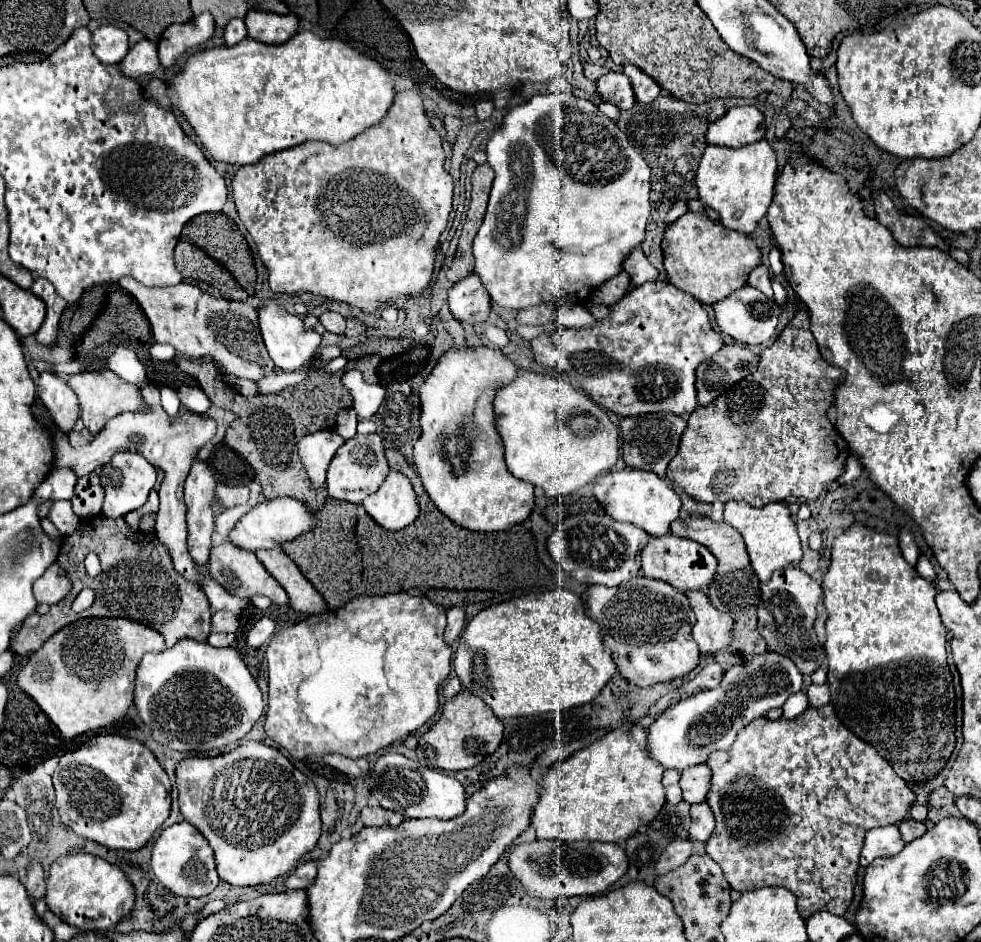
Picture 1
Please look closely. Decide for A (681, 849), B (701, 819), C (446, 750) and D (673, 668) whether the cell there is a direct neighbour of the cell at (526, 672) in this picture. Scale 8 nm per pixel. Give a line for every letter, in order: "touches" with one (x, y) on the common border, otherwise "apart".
A: apart
B: apart
C: touches (483, 701)
D: touches (600, 632)

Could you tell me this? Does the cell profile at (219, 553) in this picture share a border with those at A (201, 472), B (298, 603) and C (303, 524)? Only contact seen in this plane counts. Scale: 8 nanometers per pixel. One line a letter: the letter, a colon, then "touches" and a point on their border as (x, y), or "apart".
A: touches (209, 554)
B: touches (272, 576)
C: touches (239, 547)

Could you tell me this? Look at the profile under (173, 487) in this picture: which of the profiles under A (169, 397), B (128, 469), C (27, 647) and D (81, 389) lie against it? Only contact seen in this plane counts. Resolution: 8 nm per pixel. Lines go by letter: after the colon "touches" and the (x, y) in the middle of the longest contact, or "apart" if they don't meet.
A: touches (163, 406)
B: touches (132, 451)
C: touches (171, 560)
D: touches (124, 411)

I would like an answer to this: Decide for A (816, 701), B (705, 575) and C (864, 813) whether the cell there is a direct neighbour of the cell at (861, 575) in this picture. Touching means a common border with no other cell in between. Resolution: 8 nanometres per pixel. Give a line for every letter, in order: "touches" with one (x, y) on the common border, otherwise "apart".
A: touches (829, 692)
B: apart
C: touches (869, 745)

